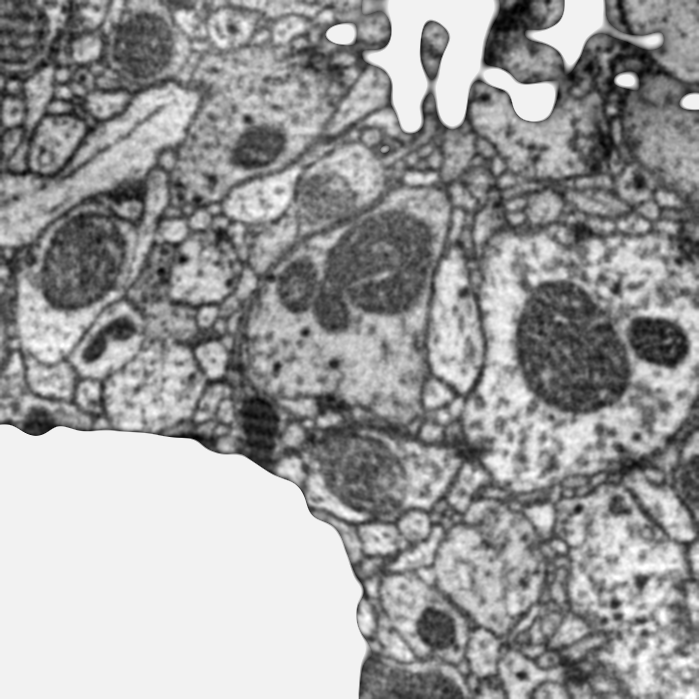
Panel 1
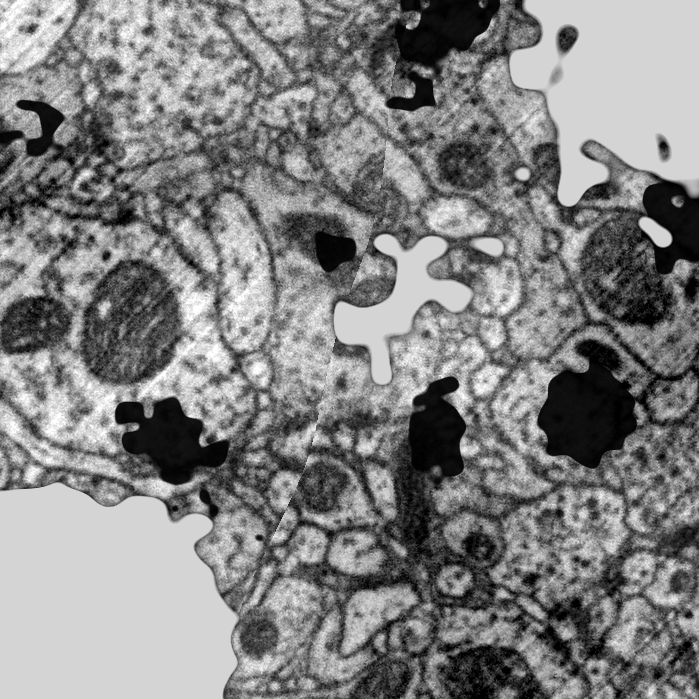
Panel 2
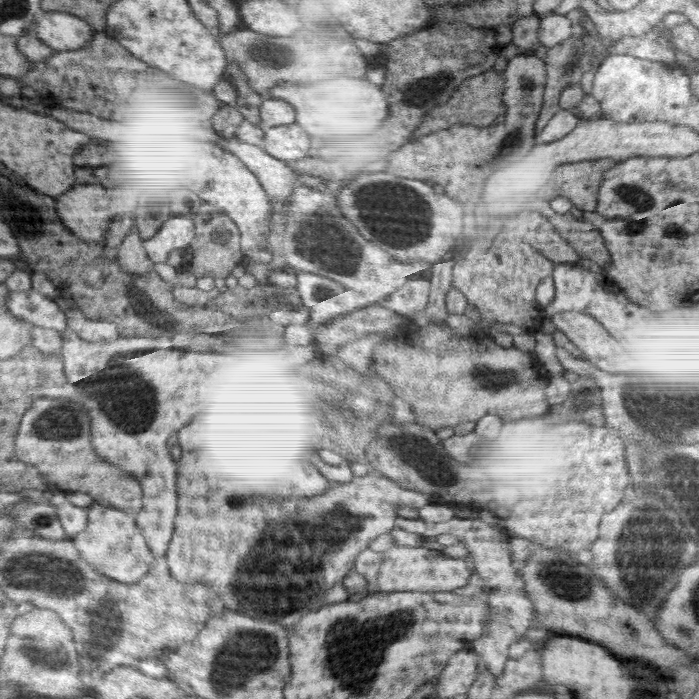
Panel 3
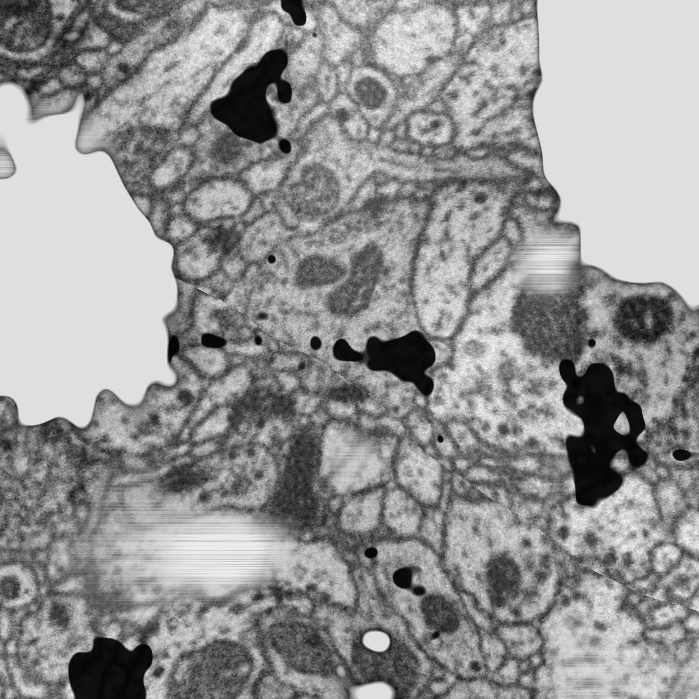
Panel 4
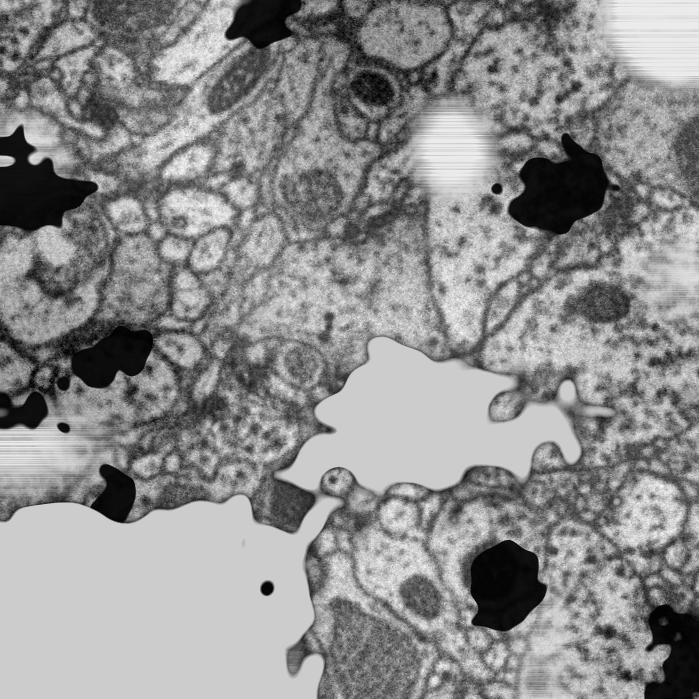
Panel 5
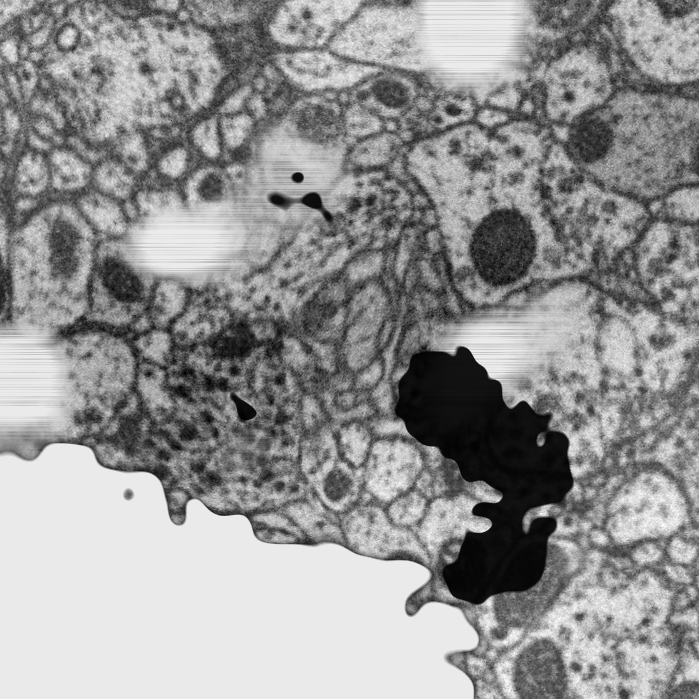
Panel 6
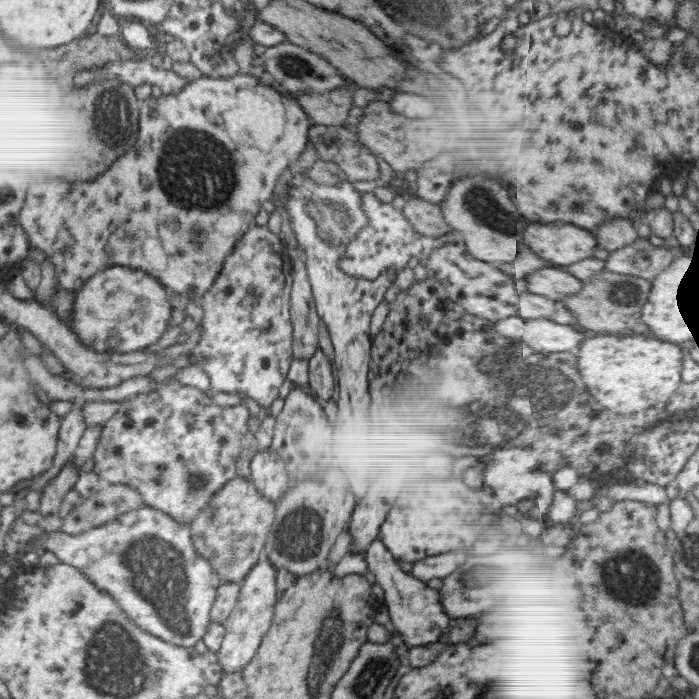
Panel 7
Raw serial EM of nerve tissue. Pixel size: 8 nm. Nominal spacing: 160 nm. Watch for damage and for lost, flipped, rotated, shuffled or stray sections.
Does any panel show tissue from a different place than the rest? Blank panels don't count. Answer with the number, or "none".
3

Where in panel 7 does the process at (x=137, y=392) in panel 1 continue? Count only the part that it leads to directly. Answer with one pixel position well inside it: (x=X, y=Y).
(x=635, y=373)

